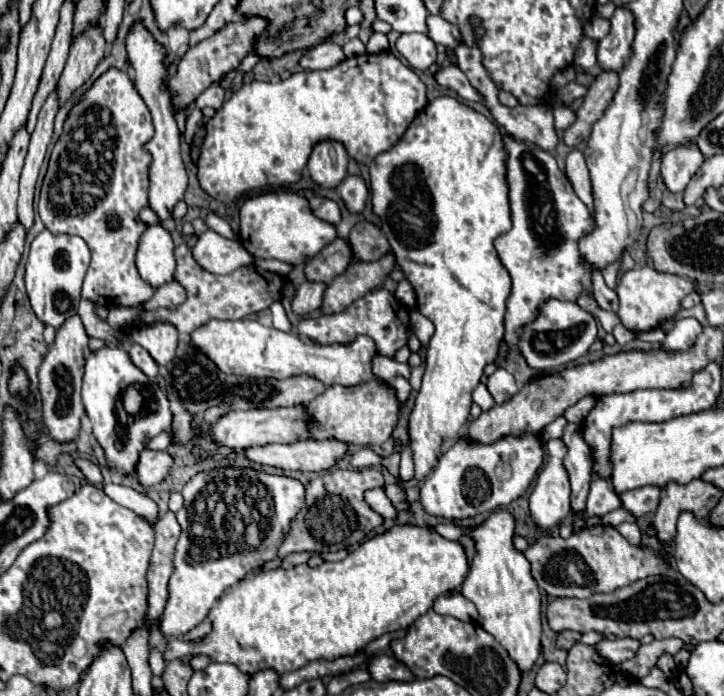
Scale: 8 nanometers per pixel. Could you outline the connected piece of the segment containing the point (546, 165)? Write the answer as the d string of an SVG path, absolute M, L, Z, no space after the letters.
M504 136L504 144L508 150L506 180L510 188L512 228L494 240L494 248L512 278L512 294L506 304L504 340L508 346L516 348L520 342L520 330L536 320L544 302L564 300L564 296L568 302L574 302L582 290L592 286L590 268L582 264L578 250L580 236L592 230L592 216L550 152L532 144L516 142L512 136Z

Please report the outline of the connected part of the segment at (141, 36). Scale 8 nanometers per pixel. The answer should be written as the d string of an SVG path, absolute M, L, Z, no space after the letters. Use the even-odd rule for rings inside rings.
M136 24L132 28L132 32L128 34L128 38L126 38L126 50L128 50L130 64L136 70L134 86L142 94L146 106L150 108L152 120L154 120L154 128L156 128L154 138L146 144L146 148L152 154L148 202L150 202L150 208L158 214L158 220L166 220L166 218L172 218L172 210L182 200L182 196L186 192L186 184L188 184L186 170L184 170L184 164L182 164L182 158L180 158L180 134L178 134L176 120L174 120L174 114L172 114L170 94L164 88L164 76L168 74L168 68L162 64L162 60L166 56L166 50L140 24Z

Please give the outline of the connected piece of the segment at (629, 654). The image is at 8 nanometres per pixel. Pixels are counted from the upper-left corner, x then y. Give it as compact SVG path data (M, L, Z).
M616 638L616 640L602 640L594 648L600 656L604 656L612 664L620 666L622 662L636 656L636 650L640 648L640 642L634 640L634 638Z

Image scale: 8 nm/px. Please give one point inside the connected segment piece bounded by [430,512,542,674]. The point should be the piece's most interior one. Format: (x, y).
(499, 583)

